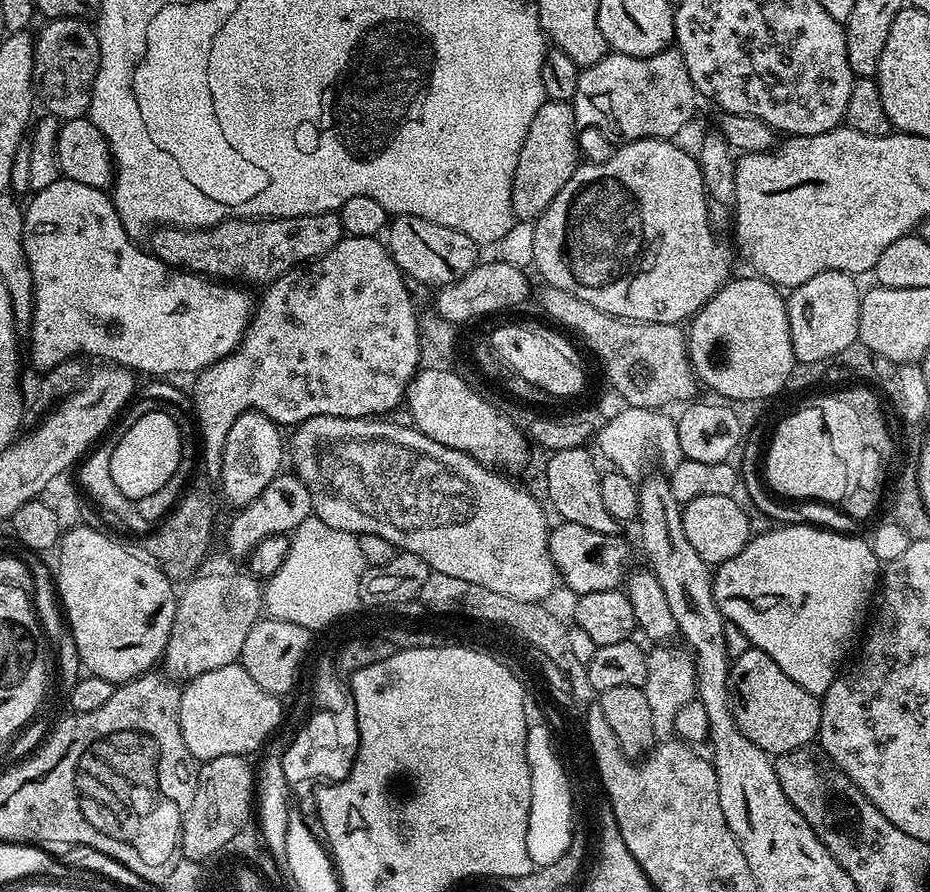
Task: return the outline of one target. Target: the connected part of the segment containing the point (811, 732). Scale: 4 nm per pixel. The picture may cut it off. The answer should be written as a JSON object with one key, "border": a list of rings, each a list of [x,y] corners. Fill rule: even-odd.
{"border":[[[749,646],[746,654],[731,661],[728,693],[728,706],[734,714],[734,722],[738,722],[738,730],[773,758],[807,748],[820,735],[820,700],[802,690],[802,686],[760,648]]]}

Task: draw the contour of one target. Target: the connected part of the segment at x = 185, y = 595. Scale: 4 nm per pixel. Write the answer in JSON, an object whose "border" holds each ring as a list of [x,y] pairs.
{"border":[[[244,570],[202,575],[192,576],[179,589],[174,626],[162,657],[163,671],[176,682],[197,680],[210,670],[237,663],[246,634],[262,616],[264,590],[257,577]]]}

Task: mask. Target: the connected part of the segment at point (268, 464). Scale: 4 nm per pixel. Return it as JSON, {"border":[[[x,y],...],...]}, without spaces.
{"border":[[[244,412],[238,422],[230,426],[218,477],[219,491],[224,491],[230,503],[243,506],[254,502],[254,498],[258,498],[258,494],[270,486],[272,479],[281,475],[280,463],[286,460],[286,440],[280,437],[280,432],[276,423],[261,412]]]}

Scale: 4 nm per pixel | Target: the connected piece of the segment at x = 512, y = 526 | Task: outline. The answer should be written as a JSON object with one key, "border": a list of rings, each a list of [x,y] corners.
{"border":[[[315,416],[306,418],[291,429],[290,436],[290,464],[294,467],[294,474],[310,490],[312,511],[326,526],[334,526],[334,530],[351,532],[356,536],[362,534],[378,534],[394,542],[394,546],[401,552],[418,554],[422,562],[428,564],[429,569],[438,574],[451,574],[454,578],[462,578],[462,582],[474,582],[474,586],[486,586],[486,590],[494,590],[494,594],[506,594],[506,598],[514,598],[514,602],[534,602],[535,604],[547,601],[547,596],[558,588],[558,573],[554,562],[550,558],[548,534],[550,523],[544,517],[545,505],[535,500],[524,488],[519,488],[512,480],[499,476],[495,467],[481,464],[468,453],[462,450],[451,449],[449,446],[439,445],[432,438],[428,438],[415,426],[391,424],[388,418],[338,418],[337,416]]]}

